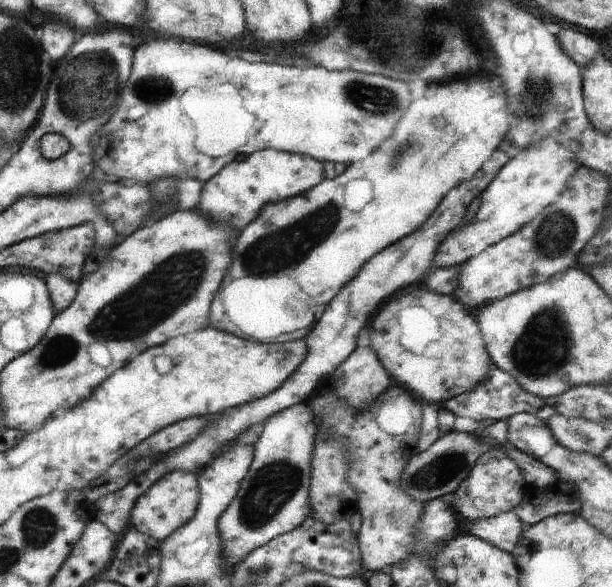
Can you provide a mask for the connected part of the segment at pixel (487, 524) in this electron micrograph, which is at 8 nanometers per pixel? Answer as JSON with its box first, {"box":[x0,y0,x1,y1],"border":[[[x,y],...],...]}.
{"box":[461,511,528,553],"border":[[[512,511],[480,521],[462,519],[461,526],[463,533],[476,535],[509,553],[519,544],[525,530],[528,530],[528,526]]]}

